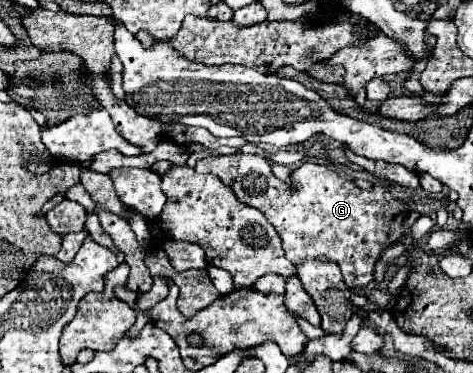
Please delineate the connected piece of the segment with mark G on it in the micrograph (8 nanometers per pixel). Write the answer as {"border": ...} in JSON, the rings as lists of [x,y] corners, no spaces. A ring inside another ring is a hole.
{"border":[[[228,154],[228,156],[210,156],[196,164],[196,172],[202,174],[214,174],[218,176],[226,186],[232,188],[236,198],[244,204],[250,204],[252,208],[260,210],[270,224],[276,228],[276,232],[282,238],[282,248],[286,252],[286,258],[292,264],[298,264],[300,260],[330,260],[336,262],[342,270],[344,282],[348,288],[362,288],[368,286],[374,280],[374,266],[384,256],[384,250],[392,244],[398,244],[404,236],[412,236],[416,242],[428,234],[434,226],[434,220],[424,216],[422,224],[418,228],[406,226],[408,206],[402,200],[396,200],[388,194],[388,190],[382,184],[374,184],[370,190],[360,190],[350,180],[340,178],[336,172],[332,172],[324,164],[304,162],[297,171],[292,172],[292,186],[276,178],[270,170],[270,164],[262,156],[250,156],[250,154]]]}

